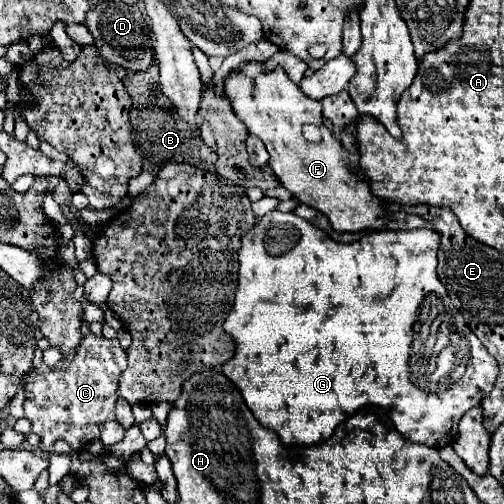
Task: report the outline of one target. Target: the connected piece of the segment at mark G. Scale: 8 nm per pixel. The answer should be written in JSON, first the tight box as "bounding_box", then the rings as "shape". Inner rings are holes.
{"bounding_box":[222,210,494,448],"shape":[[[274,210],[266,216],[262,216],[254,228],[246,234],[246,238],[240,242],[238,252],[238,290],[234,296],[234,306],[224,322],[224,330],[234,338],[236,342],[236,354],[232,360],[228,360],[222,366],[222,372],[238,386],[242,392],[248,408],[256,414],[258,422],[266,428],[272,428],[280,434],[280,440],[284,444],[322,444],[332,436],[338,424],[348,420],[354,412],[360,408],[374,404],[388,412],[390,420],[394,422],[396,430],[404,434],[412,442],[428,444],[432,448],[442,448],[448,444],[454,444],[458,422],[460,418],[472,408],[482,402],[482,398],[492,390],[494,384],[494,358],[488,354],[488,350],[482,346],[482,342],[476,338],[476,334],[468,328],[464,316],[460,310],[452,304],[444,284],[440,282],[436,274],[436,252],[440,246],[440,232],[430,228],[416,228],[416,230],[378,230],[366,234],[362,240],[340,244],[328,238],[322,230],[314,228],[304,218],[296,216],[294,212],[280,212]],[[422,342],[422,358],[414,358],[412,350],[414,344]]]}

